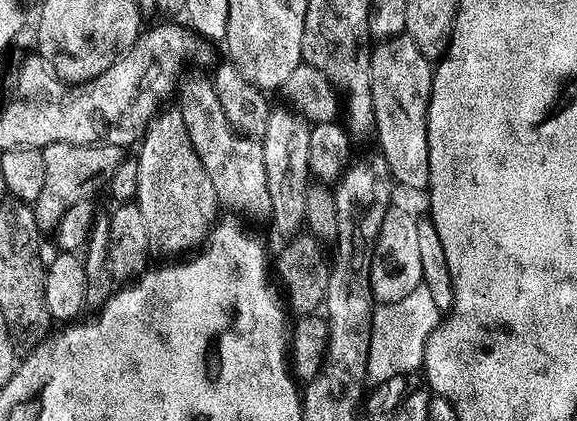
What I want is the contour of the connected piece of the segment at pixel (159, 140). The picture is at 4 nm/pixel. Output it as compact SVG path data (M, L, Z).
M147 132L138 159L136 200L149 241L164 252L191 253L207 241L217 219L214 186L187 132Z

